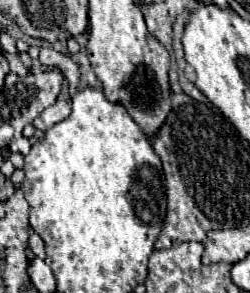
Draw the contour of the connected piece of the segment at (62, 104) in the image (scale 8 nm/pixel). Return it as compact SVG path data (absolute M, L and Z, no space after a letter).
M57 98L57 102L55 102L53 106L45 108L45 110L33 120L33 126L35 126L37 130L43 130L43 132L45 132L45 130L51 128L53 124L65 120L69 114L71 114L71 104L69 104L67 100Z

